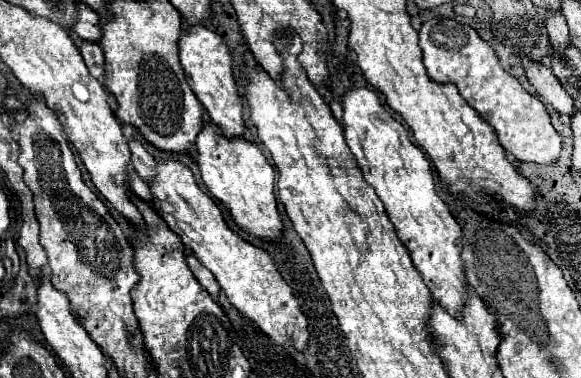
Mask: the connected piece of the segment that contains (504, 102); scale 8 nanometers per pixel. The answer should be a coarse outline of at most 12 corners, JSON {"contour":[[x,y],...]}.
{"contour":[[455,20],[419,30],[433,82],[455,84],[519,162],[563,138],[541,100]]}

